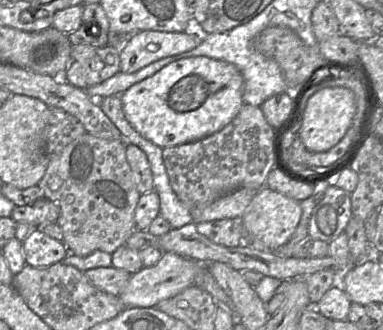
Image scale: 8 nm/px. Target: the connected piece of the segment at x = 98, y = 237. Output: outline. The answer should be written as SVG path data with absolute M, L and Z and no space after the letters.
M86 132L72 143L67 145L59 153L49 157L48 166L43 178L39 181L38 186L43 190L44 197L57 203L60 207L60 215L57 223L60 225L64 235L64 243L69 249L69 253L85 257L95 251L114 253L120 246L125 245L126 240L135 230L134 212L141 194L138 192L132 177L130 165L126 159L126 142L123 140L105 140L97 138Z

